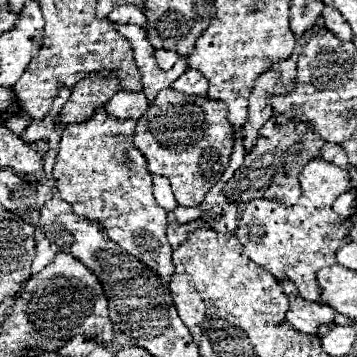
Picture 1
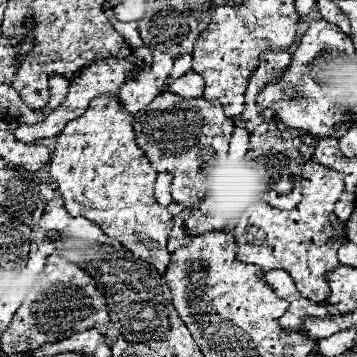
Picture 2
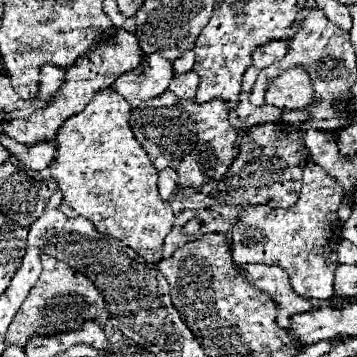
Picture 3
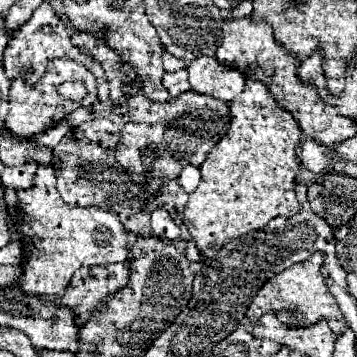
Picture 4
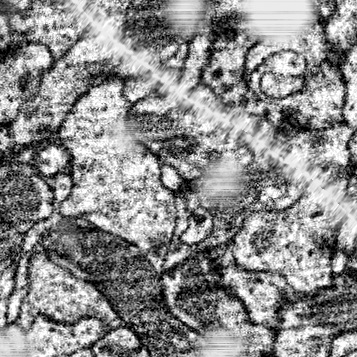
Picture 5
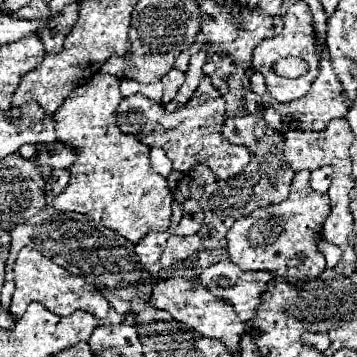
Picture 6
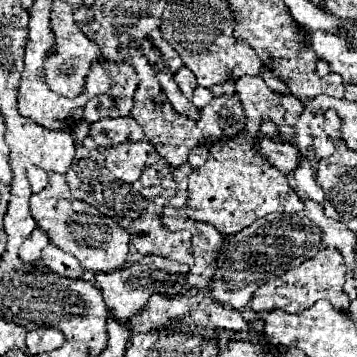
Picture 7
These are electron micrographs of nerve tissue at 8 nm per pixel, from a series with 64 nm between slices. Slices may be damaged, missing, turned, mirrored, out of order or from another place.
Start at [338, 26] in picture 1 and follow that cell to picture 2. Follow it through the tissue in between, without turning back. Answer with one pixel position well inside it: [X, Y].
[331, 12]

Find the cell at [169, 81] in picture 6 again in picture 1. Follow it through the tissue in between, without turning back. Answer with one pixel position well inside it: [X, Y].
[192, 83]

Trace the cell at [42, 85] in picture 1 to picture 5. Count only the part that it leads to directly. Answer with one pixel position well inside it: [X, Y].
[59, 26]

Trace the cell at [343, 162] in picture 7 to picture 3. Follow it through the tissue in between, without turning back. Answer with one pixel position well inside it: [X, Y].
[16, 194]

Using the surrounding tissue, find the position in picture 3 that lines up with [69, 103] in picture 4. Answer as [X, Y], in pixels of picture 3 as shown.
[287, 103]

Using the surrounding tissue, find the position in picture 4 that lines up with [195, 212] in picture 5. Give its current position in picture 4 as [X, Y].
[167, 208]

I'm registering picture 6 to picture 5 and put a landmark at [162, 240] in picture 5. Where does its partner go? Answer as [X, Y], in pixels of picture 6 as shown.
[156, 236]

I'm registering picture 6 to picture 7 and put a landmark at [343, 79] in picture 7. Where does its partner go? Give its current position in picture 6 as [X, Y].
[13, 79]

